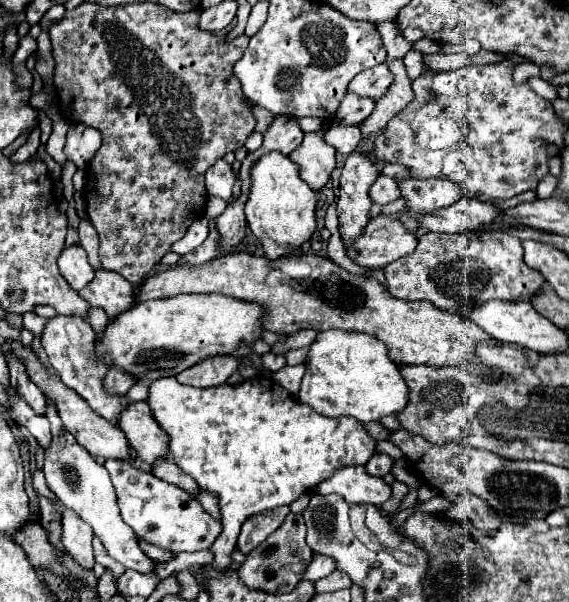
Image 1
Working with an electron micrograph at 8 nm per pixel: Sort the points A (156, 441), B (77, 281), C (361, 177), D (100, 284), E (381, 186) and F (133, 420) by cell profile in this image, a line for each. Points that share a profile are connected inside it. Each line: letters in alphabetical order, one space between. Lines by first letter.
A F
B
C
D
E

